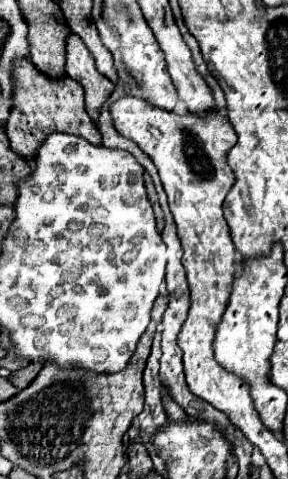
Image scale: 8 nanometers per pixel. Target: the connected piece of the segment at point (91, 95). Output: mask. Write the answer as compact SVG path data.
M70 34L66 52L68 52L66 54L66 74L72 76L84 88L88 116L94 122L98 122L100 108L112 94L114 84L96 70L92 54L84 46L84 42L80 42L80 38L76 38L76 34Z

